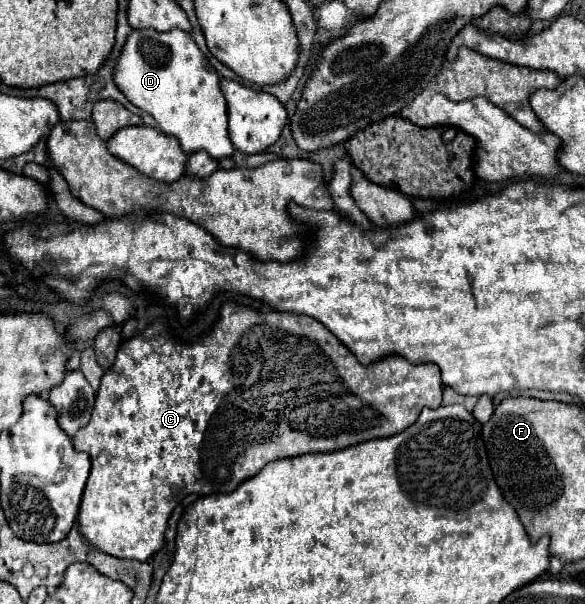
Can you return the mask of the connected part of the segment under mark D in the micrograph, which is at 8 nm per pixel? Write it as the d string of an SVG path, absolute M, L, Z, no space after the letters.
M133 30L115 66L115 82L131 104L155 118L161 132L181 142L183 152L205 150L215 160L233 154L235 148L227 134L227 100L219 88L219 74L207 64L191 34L183 30Z

